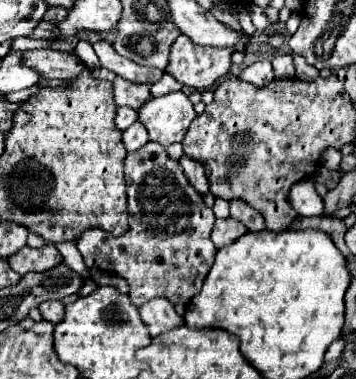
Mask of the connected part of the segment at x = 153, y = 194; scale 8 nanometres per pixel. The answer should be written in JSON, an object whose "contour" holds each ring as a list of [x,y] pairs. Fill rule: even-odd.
{"contour":[[[148,142],[136,152],[128,152],[124,172],[128,182],[130,228],[122,236],[112,236],[102,228],[88,228],[76,240],[76,246],[88,268],[110,270],[128,282],[128,296],[134,306],[140,308],[152,298],[190,304],[202,290],[202,282],[216,256],[216,246],[210,240],[214,212],[188,182],[178,160],[172,160],[158,142]]]}

